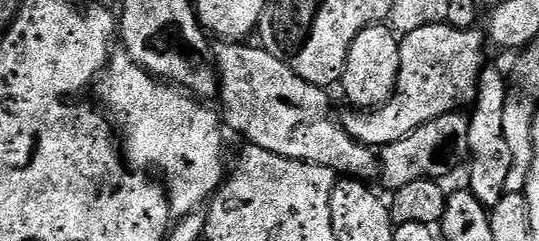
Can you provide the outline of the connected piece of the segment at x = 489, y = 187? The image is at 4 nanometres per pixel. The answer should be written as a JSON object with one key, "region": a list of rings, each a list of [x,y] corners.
{"region":[[[492,66],[485,67],[480,74],[480,81],[476,87],[476,98],[474,107],[471,109],[468,119],[468,184],[467,191],[474,194],[474,198],[478,198],[478,202],[482,202],[484,207],[491,210],[497,202],[499,202],[505,193],[506,177],[510,174],[510,146],[506,146],[506,98],[508,97],[509,81]]]}

